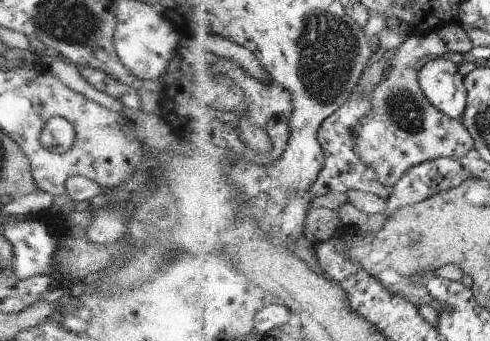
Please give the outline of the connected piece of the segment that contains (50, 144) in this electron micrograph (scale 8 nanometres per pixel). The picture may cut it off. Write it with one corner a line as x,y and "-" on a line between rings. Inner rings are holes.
52,117
42,127
39,144
50,154
63,155
73,147
74,127
62,117

